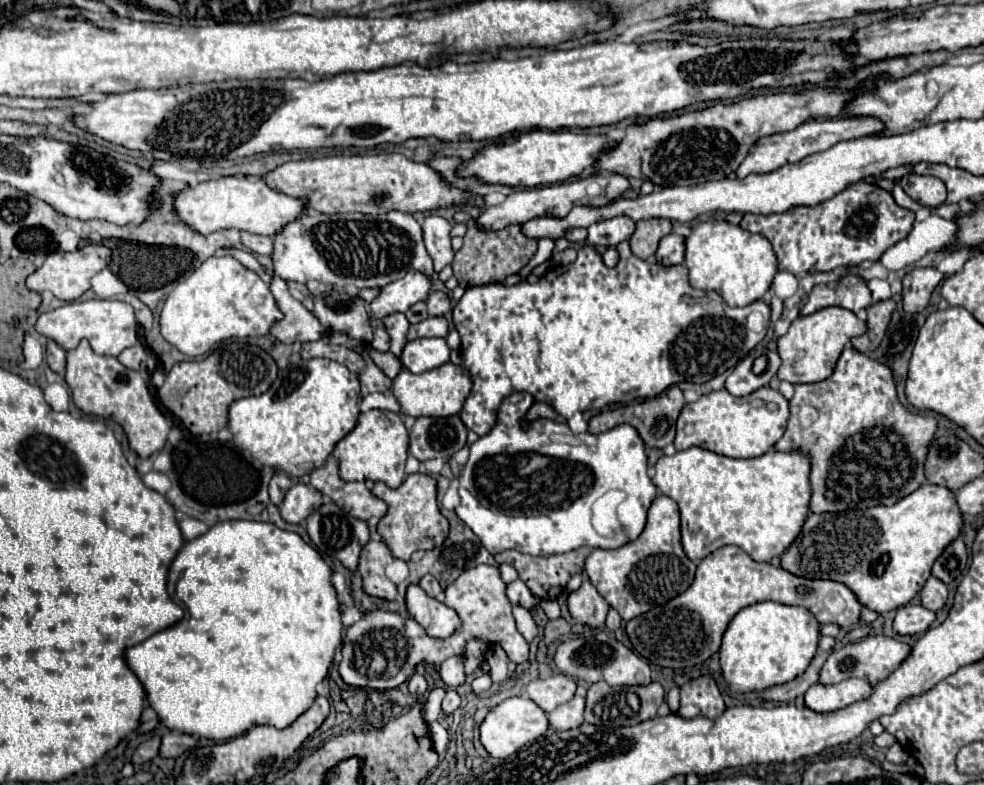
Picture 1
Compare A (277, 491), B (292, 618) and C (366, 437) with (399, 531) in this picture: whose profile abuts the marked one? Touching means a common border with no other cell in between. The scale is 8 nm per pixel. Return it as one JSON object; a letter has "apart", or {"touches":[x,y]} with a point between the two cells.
{"A":"apart","B":"apart","C":{"touches":[394,487]}}

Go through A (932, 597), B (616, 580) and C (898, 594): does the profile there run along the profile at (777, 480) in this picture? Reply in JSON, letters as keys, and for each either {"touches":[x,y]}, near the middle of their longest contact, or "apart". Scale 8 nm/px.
{"A":"apart","B":{"touches":[679,526]},"C":{"touches":[797,534]}}

